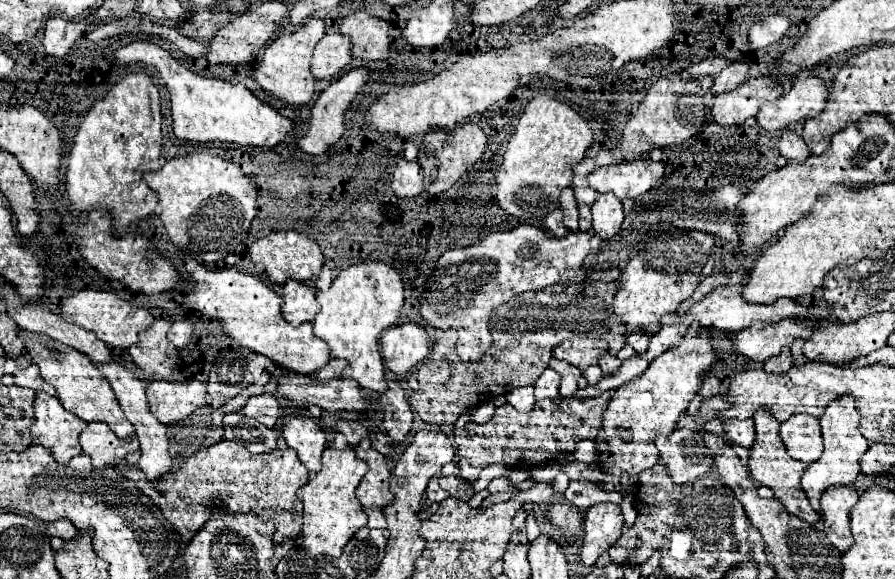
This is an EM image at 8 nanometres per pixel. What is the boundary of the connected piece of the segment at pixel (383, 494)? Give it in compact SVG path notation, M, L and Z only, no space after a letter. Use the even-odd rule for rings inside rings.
M368 442L356 444L354 452L368 464L368 474L356 488L356 498L360 500L360 504L368 508L384 508L386 504L392 504L394 496L390 492L390 468L386 464L386 458L370 448Z

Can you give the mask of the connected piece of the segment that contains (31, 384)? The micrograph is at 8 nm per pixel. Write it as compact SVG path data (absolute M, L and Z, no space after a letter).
M30 364L28 368L16 372L16 374L14 374L14 384L16 384L16 386L22 386L22 388L32 388L32 390L36 390L36 392L42 392L42 390L44 390L46 394L56 396L56 390L42 380L40 370L38 370L36 364Z

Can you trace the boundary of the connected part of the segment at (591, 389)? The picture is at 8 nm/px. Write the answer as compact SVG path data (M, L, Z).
M652 336L646 354L642 354L642 356L632 356L632 358L624 360L622 366L618 368L618 372L614 372L614 374L610 374L610 376L602 376L602 380L600 380L598 384L594 384L594 386L586 386L586 388L576 390L576 394L570 396L570 398L580 398L580 400L584 400L584 398L596 398L596 396L602 396L606 390L616 390L618 386L622 386L622 384L626 384L626 382L630 382L630 380L642 376L642 372L650 366L650 362L652 362L658 354L662 354L664 350L666 350L666 348L658 348L658 344L656 344L656 348L654 348L654 336Z

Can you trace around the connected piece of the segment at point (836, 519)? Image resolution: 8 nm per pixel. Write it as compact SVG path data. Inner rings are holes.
M852 484L830 486L820 498L824 532L840 552L846 552L854 544L854 538L850 534L850 508L856 502L858 502L858 492Z

